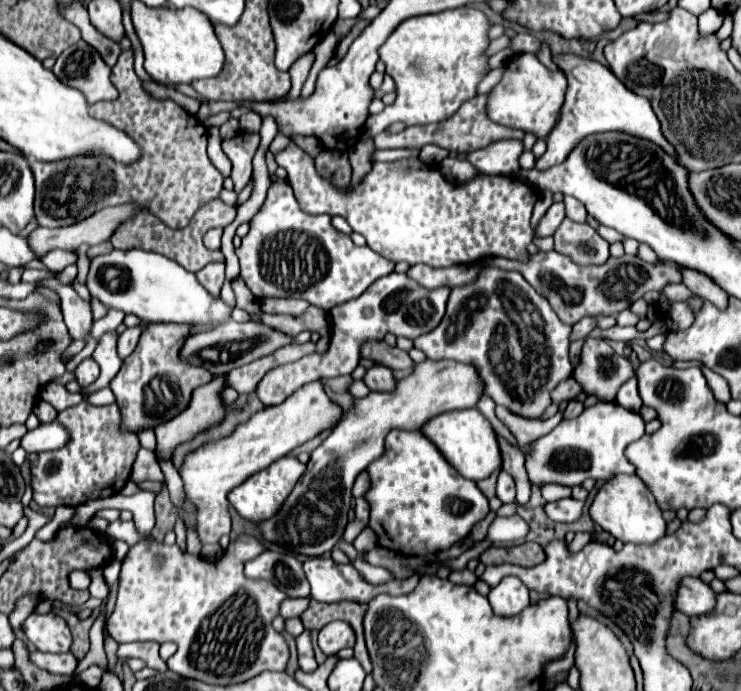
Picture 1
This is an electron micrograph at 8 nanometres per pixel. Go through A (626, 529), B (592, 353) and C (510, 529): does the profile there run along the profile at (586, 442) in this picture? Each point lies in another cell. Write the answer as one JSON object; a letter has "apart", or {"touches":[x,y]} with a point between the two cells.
{"A":{"touches":[620,474]},"B":{"touches":[607,402]},"C":"apart"}

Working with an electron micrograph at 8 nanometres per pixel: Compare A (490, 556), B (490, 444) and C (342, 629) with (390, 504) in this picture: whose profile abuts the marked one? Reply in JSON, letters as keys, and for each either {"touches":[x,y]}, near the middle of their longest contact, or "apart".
{"A":"apart","B":{"touches":[446,459]},"C":"apart"}

